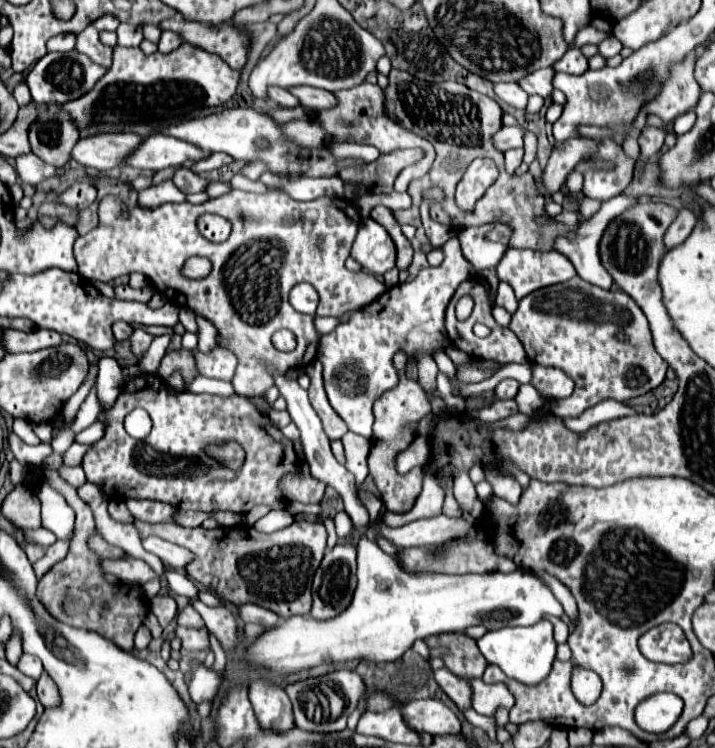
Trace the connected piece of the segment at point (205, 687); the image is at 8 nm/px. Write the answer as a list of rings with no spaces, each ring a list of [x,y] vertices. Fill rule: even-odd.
[[[192,662],[192,678],[188,684],[188,692],[194,703],[214,702],[214,698],[220,694],[222,676],[218,676],[212,668],[206,668],[202,662]]]

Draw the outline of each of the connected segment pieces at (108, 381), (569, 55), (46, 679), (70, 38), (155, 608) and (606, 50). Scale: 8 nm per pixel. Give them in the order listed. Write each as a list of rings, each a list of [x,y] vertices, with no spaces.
[[[100,358],[98,362],[98,398],[104,410],[116,402],[120,386],[122,386],[122,366],[118,364],[116,358]]]
[[[570,48],[560,62],[554,64],[556,72],[566,72],[566,74],[584,74],[588,70],[588,60],[582,56],[578,48]]]
[[[42,672],[42,678],[38,680],[36,688],[38,688],[38,700],[44,704],[44,708],[58,706],[58,702],[60,702],[58,688],[56,688],[56,684],[52,682],[52,678],[46,672]]]
[[[58,34],[50,42],[46,42],[48,52],[68,52],[74,48],[74,34]]]
[[[154,596],[150,600],[150,610],[152,610],[152,614],[156,614],[162,628],[166,628],[170,624],[170,620],[176,616],[176,602],[168,596]]]
[[[608,36],[608,38],[604,38],[600,44],[598,44],[598,52],[602,54],[602,56],[614,56],[614,54],[618,54],[622,50],[622,44],[618,42],[618,40],[614,40],[612,36]]]

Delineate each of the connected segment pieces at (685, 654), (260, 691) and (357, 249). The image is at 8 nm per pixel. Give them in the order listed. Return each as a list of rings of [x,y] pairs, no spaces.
[[[664,623],[642,634],[640,652],[648,660],[666,664],[684,664],[692,658],[690,644],[676,624]]]
[[[256,680],[250,684],[250,702],[252,710],[258,718],[258,726],[264,730],[286,732],[294,728],[292,704],[286,692],[280,686],[268,684],[264,680]]]
[[[372,218],[362,220],[350,256],[360,262],[362,270],[376,276],[386,274],[396,264],[396,248],[392,238]]]

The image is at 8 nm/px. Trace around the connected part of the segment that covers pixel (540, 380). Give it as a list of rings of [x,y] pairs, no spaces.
[[[530,364],[530,366],[532,366],[530,384],[538,390],[538,394],[542,398],[560,400],[560,398],[568,398],[574,392],[574,382],[570,382],[570,378],[562,370],[534,366],[534,364]]]

